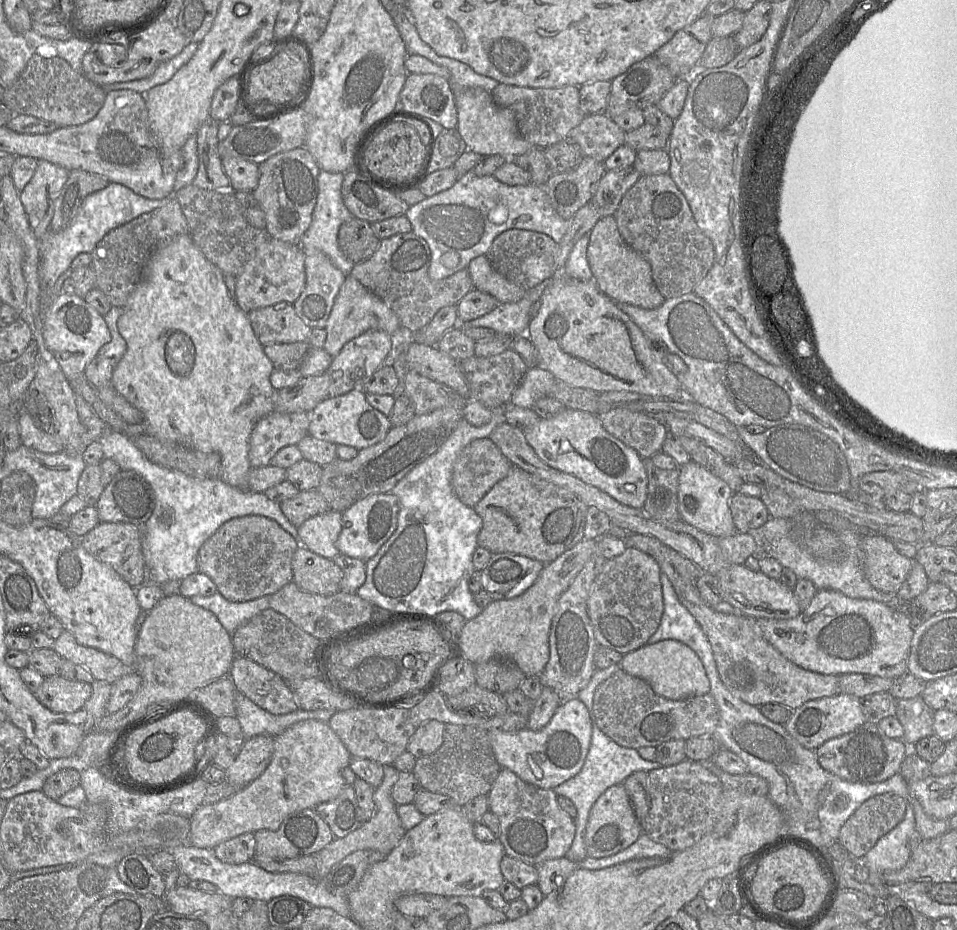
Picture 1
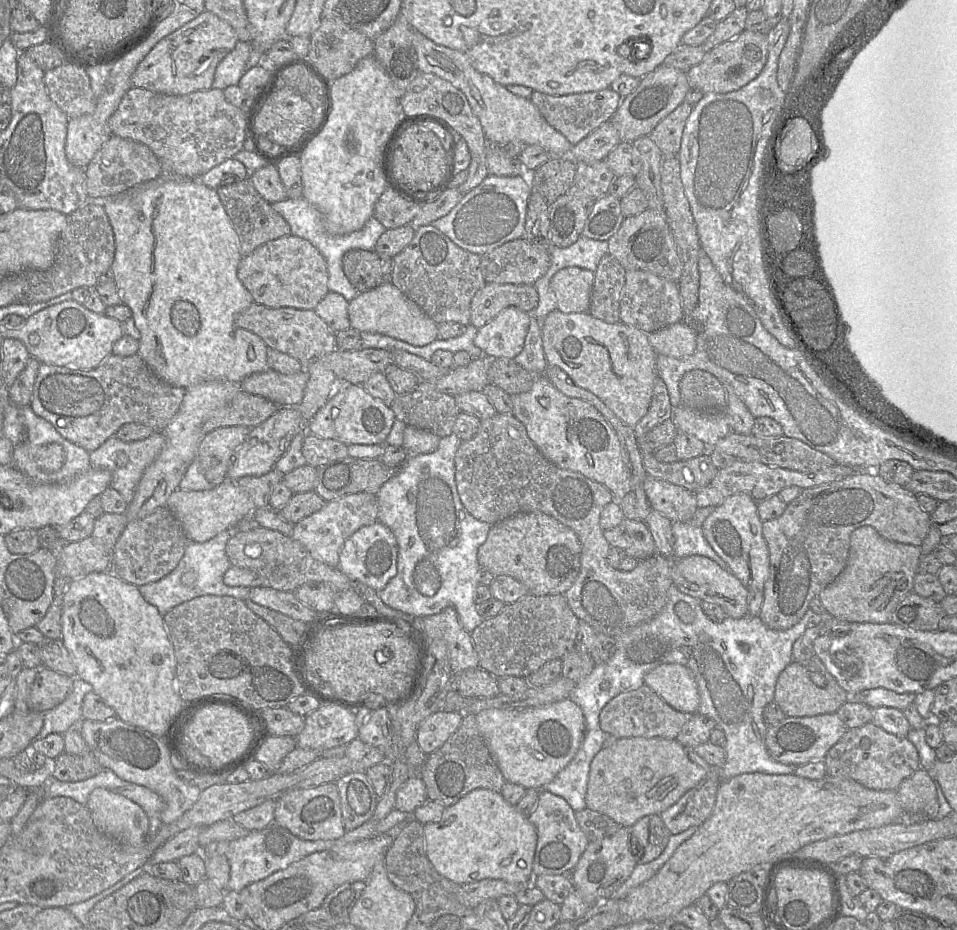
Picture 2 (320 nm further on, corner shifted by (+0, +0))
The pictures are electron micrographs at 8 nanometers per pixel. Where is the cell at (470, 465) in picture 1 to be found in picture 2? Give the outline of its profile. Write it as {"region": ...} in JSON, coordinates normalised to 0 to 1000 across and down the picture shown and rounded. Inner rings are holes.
{"region":[[[518,444],[503,453],[498,467],[483,474],[475,489],[475,517],[481,537],[488,549],[502,560],[517,563],[542,552],[565,551],[572,553],[603,575],[607,585],[606,613],[599,629],[590,637],[592,649],[601,662],[614,670],[623,681],[644,685],[652,678],[675,669],[691,658],[697,646],[697,637],[702,629],[701,603],[685,595],[667,603],[659,614],[650,614],[636,609],[634,597],[637,585],[627,566],[629,547],[639,539],[641,531],[608,509],[585,503],[571,494],[552,469],[550,459],[535,444]]]}

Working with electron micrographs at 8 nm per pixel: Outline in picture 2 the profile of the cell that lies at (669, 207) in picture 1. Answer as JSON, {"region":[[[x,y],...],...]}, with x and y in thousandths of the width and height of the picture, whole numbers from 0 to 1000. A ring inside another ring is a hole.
{"region":[[[677,224],[667,231],[653,234],[645,251],[634,259],[636,273],[654,290],[676,291],[696,301],[710,303],[714,284],[694,226]]]}

